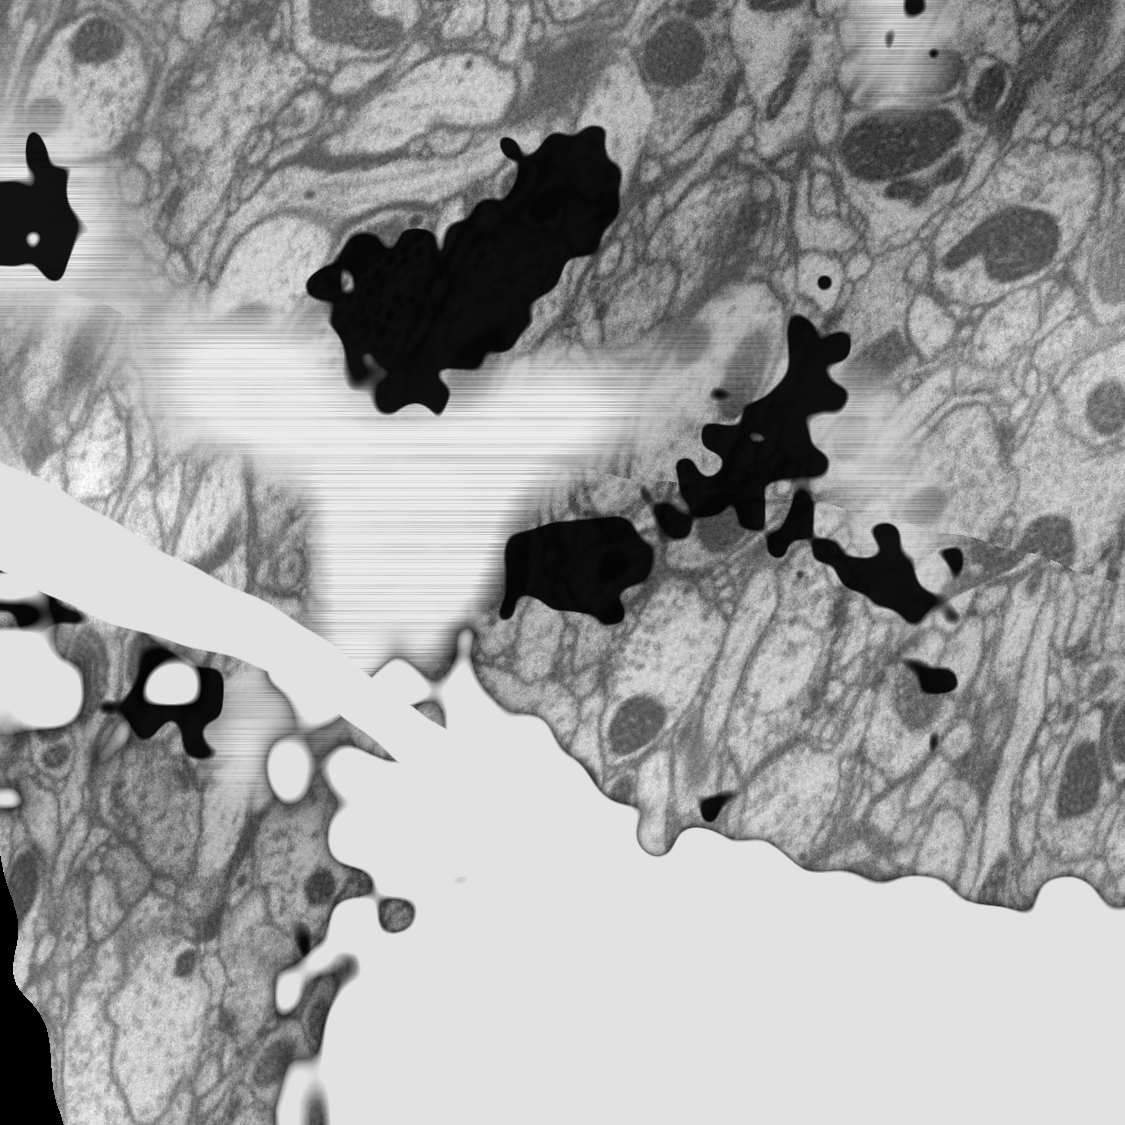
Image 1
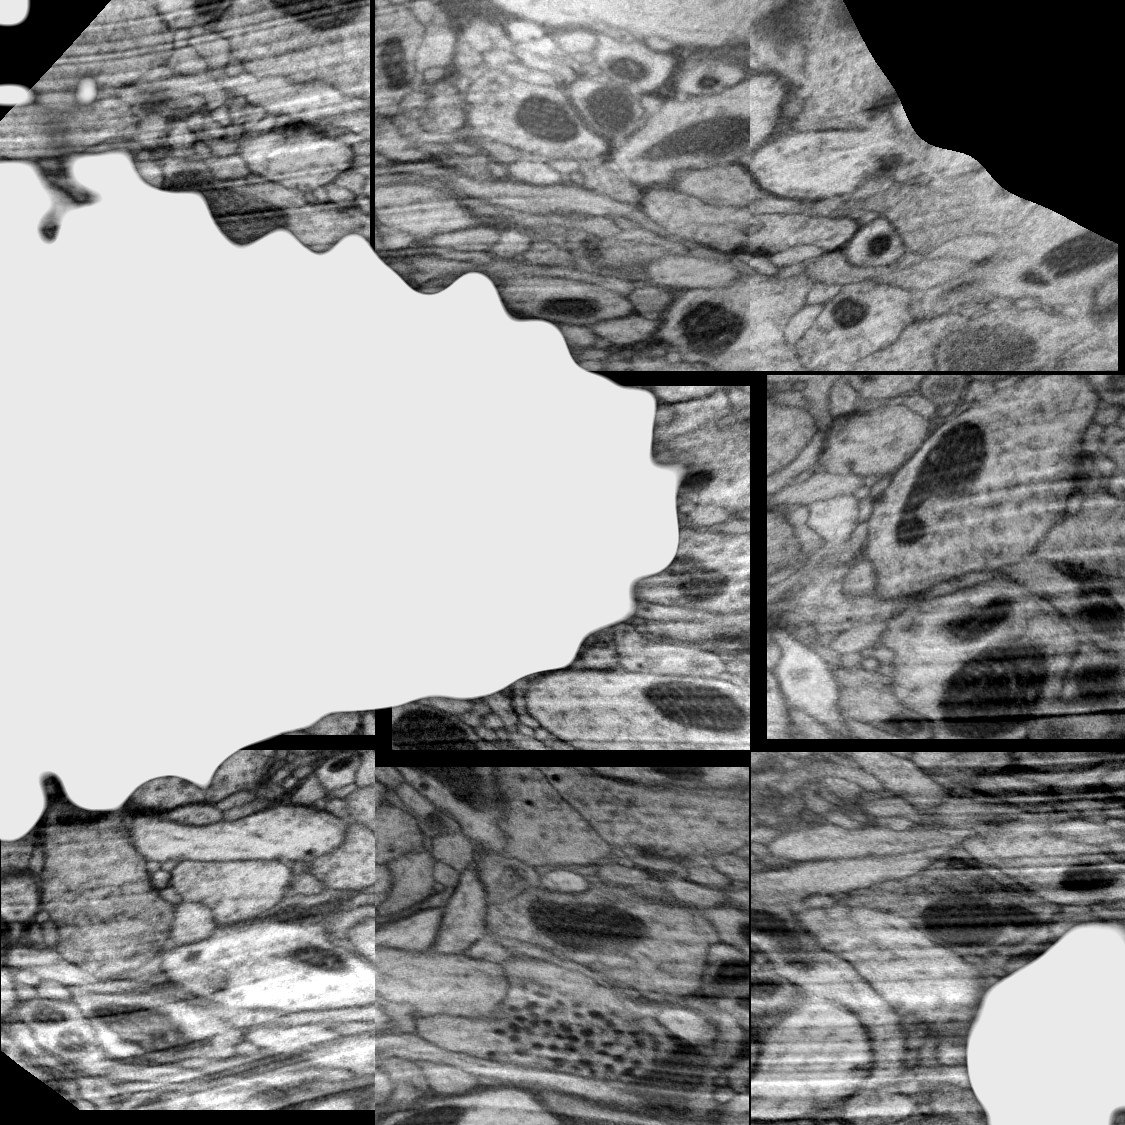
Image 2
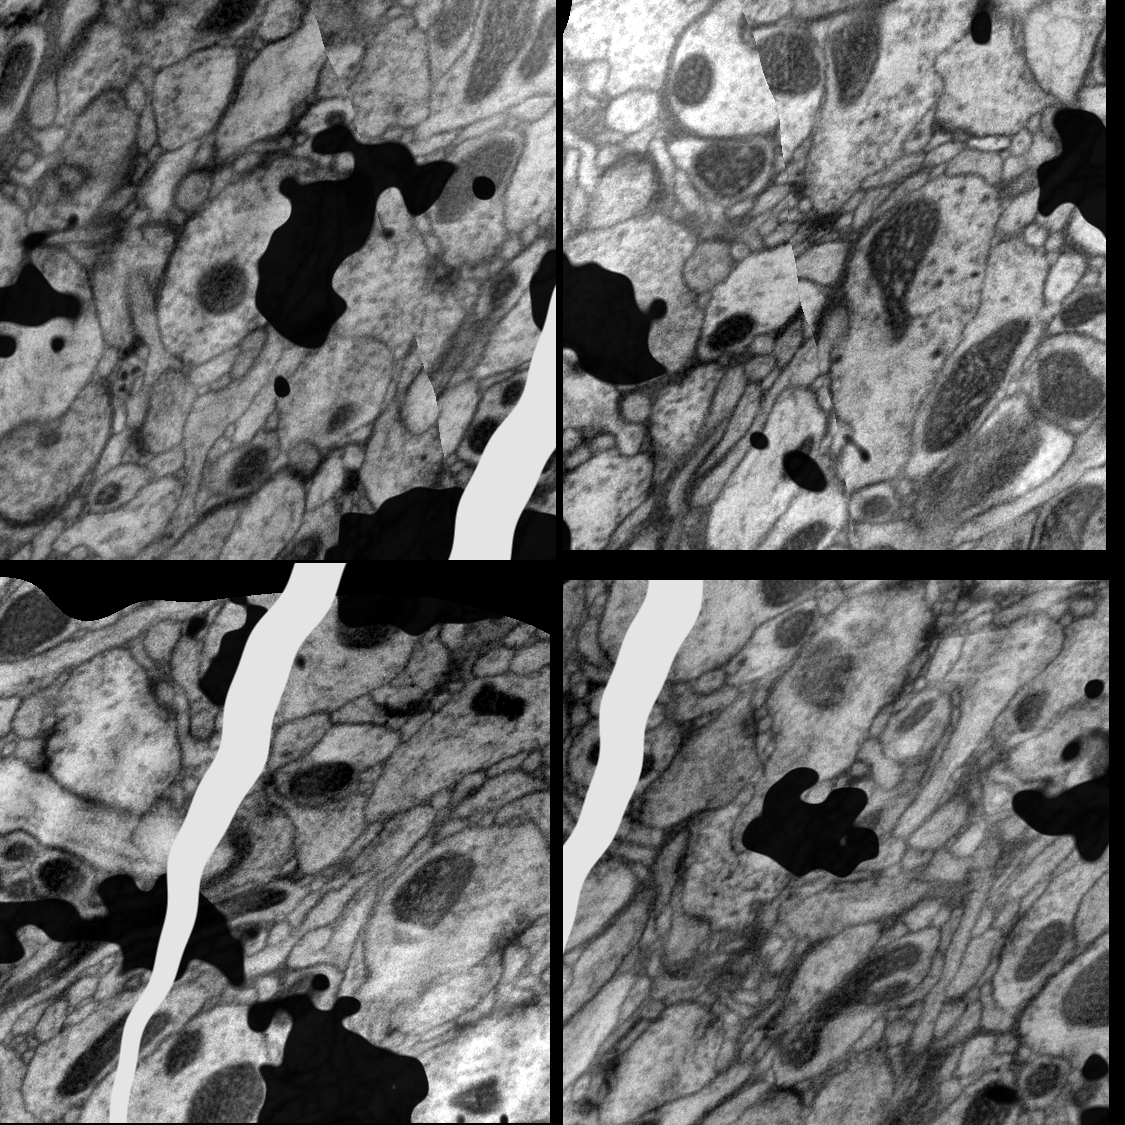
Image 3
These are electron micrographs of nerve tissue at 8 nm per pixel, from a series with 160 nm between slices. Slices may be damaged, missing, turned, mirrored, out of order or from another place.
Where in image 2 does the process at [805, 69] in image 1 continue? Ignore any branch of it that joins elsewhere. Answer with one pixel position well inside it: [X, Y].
[1058, 872]

